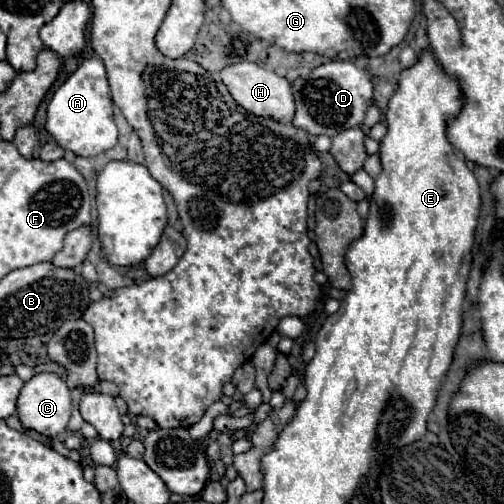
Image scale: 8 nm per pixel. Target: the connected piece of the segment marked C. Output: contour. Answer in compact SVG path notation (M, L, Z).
M35 373L21 389L17 399L17 415L25 429L33 429L45 437L57 437L67 429L69 417L73 411L71 391L67 381L57 373Z

